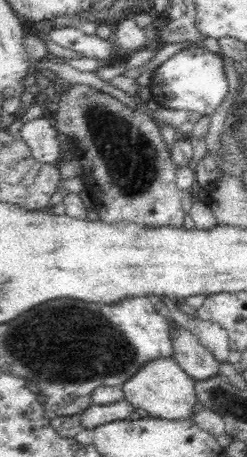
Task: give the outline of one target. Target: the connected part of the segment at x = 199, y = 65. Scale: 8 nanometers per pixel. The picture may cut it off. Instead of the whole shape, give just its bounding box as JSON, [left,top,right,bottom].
[147,46,230,116]

